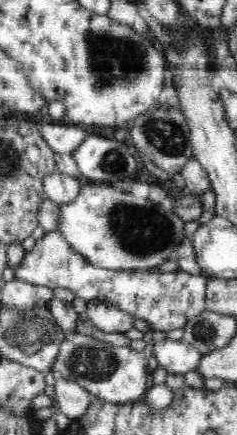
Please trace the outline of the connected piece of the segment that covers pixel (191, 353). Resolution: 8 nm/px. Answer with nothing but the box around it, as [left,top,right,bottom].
[153,339,204,374]

